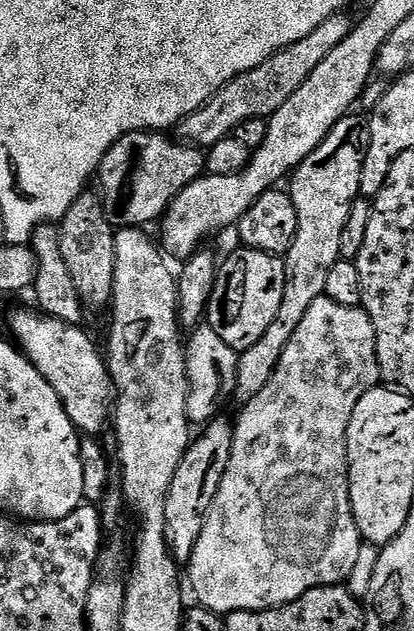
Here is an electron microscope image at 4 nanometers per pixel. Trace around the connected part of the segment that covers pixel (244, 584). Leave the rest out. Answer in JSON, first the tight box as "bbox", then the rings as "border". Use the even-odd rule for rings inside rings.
{"bbox":[188,298,382,614],"border":[[[323,298],[312,302],[312,306],[298,324],[298,329],[291,333],[287,340],[290,341],[287,342],[286,349],[282,352],[282,361],[278,364],[278,373],[274,376],[274,385],[271,386],[270,393],[268,393],[268,388],[265,395],[255,395],[254,405],[243,414],[242,421],[237,421],[232,462],[226,481],[222,483],[222,492],[218,495],[216,505],[218,533],[215,536],[213,534],[203,536],[202,541],[198,543],[198,549],[194,552],[194,559],[188,565],[189,587],[190,584],[194,587],[194,592],[198,595],[197,603],[210,612],[219,614],[265,612],[267,608],[283,608],[286,604],[295,604],[314,588],[345,585],[360,562],[364,551],[364,541],[356,526],[356,518],[352,514],[350,463],[346,461],[348,458],[346,439],[360,398],[364,398],[364,394],[368,394],[380,384],[382,371],[378,365],[378,335],[374,329],[374,323],[370,315],[366,313],[365,307],[349,308]]]}

